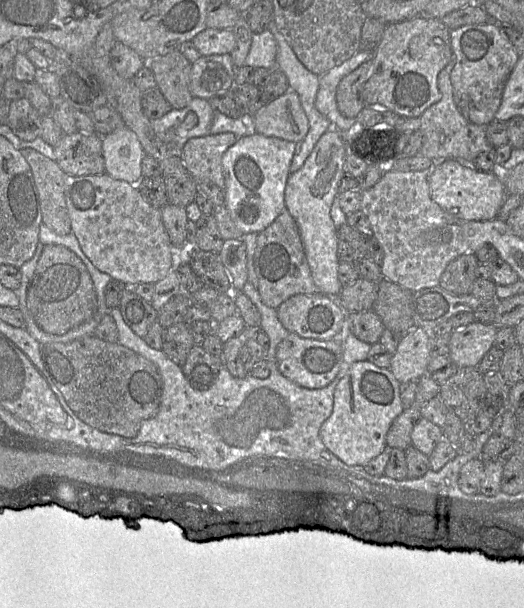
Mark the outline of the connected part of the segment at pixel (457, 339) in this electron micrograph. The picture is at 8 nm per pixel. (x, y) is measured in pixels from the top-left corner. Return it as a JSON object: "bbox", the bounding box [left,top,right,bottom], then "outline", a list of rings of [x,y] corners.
{"bbox":[448,322,498,368],"outline":[[[472,322],[464,327],[455,328],[448,337],[448,356],[457,367],[478,368],[481,360],[495,345],[498,327],[493,323]]]}

